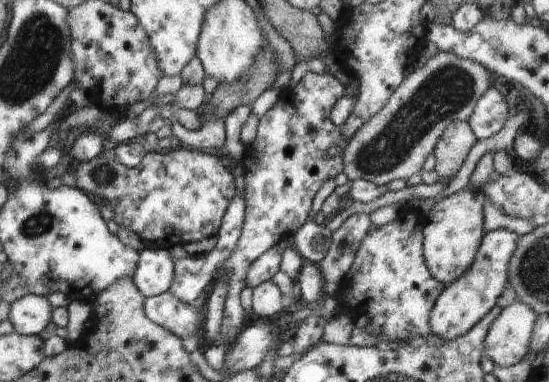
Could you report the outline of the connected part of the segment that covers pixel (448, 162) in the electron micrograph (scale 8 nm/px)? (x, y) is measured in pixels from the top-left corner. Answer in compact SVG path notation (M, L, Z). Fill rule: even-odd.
M454 119L438 139L433 152L439 178L453 178L477 141L468 121Z

